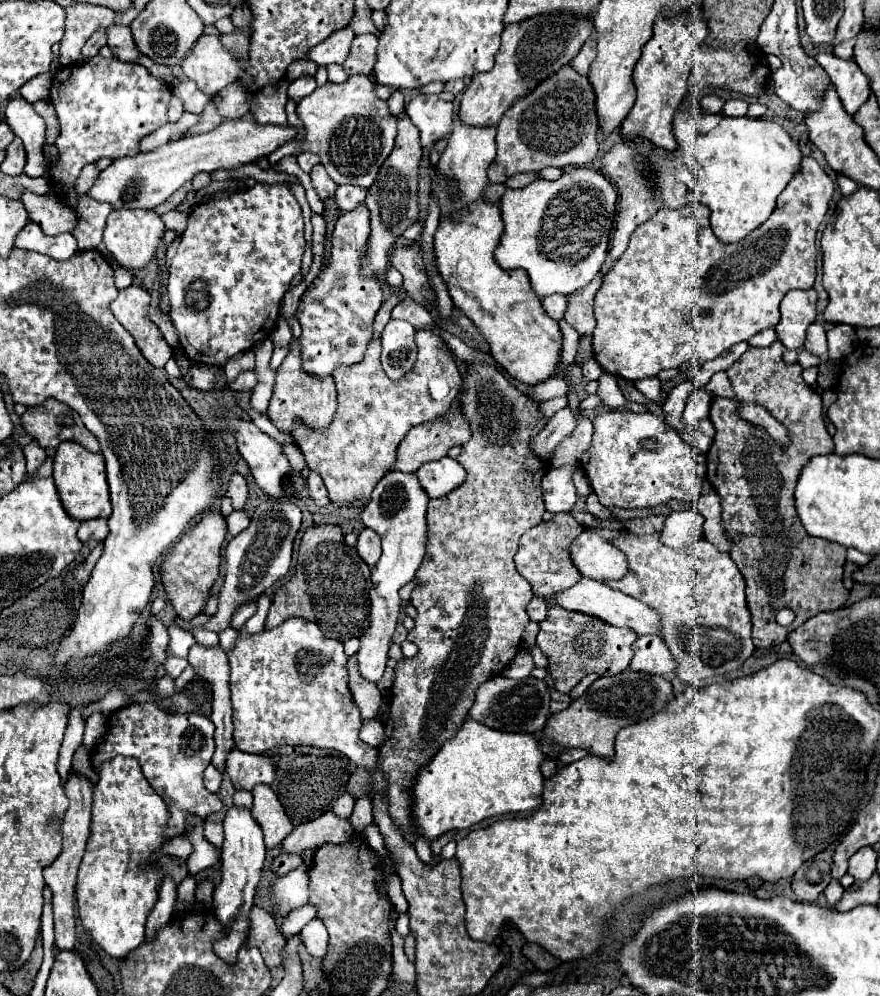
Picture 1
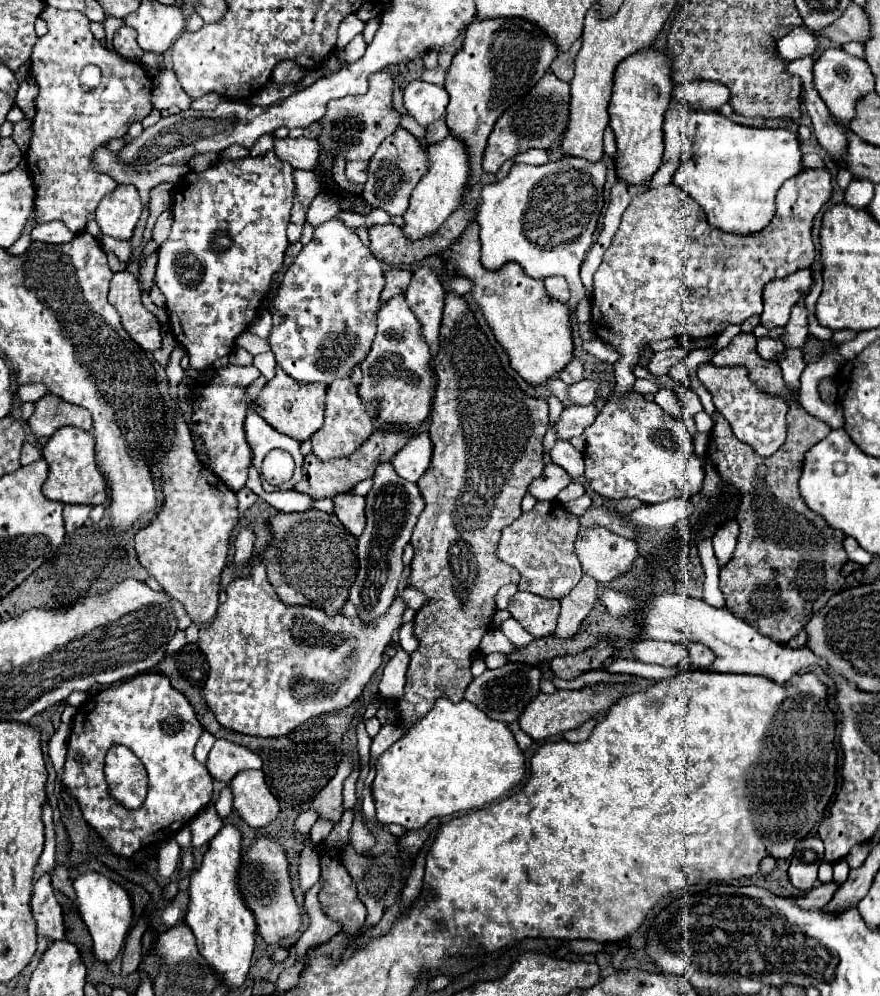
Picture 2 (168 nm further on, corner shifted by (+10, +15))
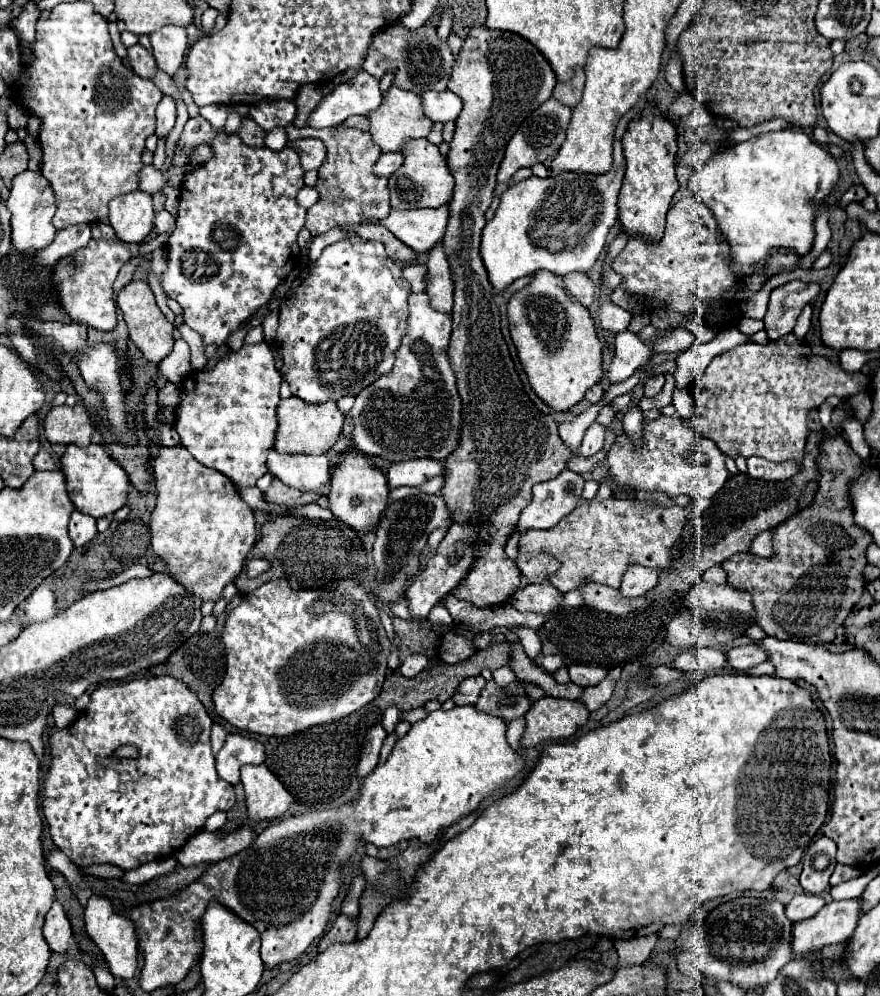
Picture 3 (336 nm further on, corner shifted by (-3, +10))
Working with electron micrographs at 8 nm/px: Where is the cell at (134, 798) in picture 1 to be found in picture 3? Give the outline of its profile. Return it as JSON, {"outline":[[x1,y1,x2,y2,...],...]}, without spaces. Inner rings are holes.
{"outline":[[91,897,85,907,85,929,95,945,105,955,109,971,115,979,131,979,137,973,137,937,133,923,113,909,113,903,105,897]]}

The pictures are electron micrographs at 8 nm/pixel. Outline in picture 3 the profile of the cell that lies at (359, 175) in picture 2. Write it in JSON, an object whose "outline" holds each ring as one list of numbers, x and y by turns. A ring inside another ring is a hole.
{"outline":[[401,151,383,153,383,155,379,157,379,161,375,163,375,173,389,177,389,175,395,173,401,165,403,165,403,153,401,153]]}

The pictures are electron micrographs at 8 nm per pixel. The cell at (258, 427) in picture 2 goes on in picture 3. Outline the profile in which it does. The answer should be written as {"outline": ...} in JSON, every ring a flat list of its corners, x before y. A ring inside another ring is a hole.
{"outline":[[269,451,269,471,285,485,299,491,315,491,329,497,329,457,327,455,281,455]]}

